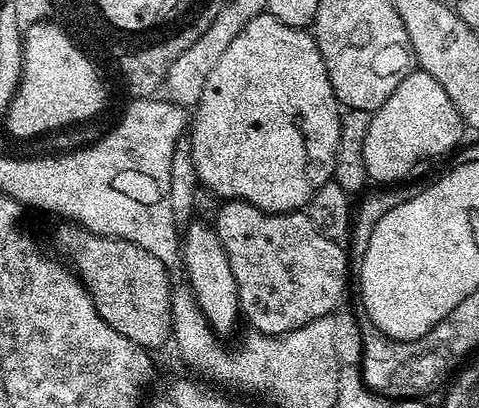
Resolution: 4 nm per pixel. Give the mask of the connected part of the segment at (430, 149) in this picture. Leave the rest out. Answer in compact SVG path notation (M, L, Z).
M414 70L395 86L391 98L372 113L367 126L367 138L363 142L363 162L367 166L370 181L389 186L401 182L424 156L441 156L449 152L461 140L463 121L455 110L447 90L431 78L431 74Z

